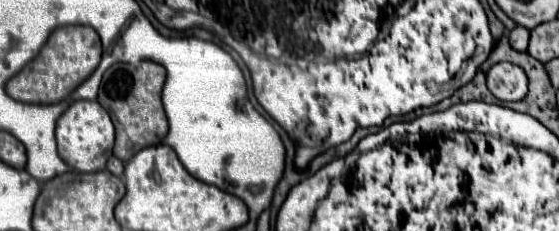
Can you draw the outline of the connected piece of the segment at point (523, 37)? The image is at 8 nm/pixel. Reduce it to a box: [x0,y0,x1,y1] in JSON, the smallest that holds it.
[510,28,532,50]

